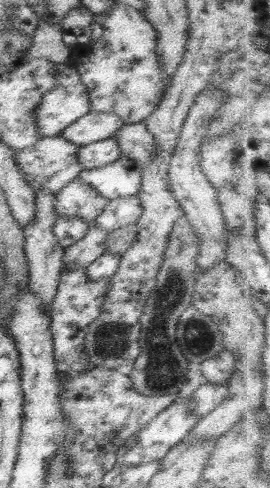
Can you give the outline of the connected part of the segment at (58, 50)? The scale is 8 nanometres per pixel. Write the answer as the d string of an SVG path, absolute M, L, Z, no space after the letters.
M40 21L33 37L29 40L32 42L28 48L29 60L44 58L54 64L72 66L70 63L72 47L63 42L62 30L58 24Z

